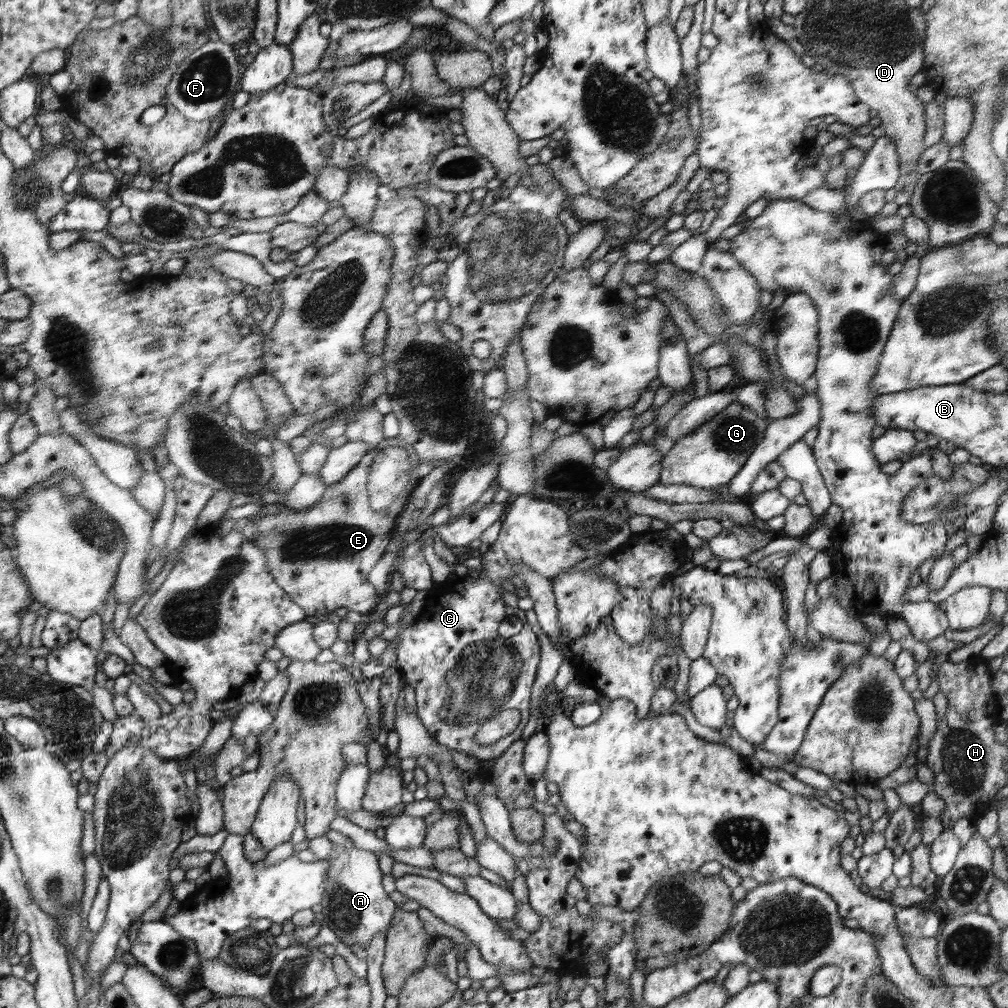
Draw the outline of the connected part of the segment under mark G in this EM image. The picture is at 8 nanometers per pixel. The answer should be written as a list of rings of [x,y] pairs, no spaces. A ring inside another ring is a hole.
[[[730,404],[710,422],[674,443],[662,457],[659,482],[662,485],[687,485],[716,491],[728,490],[730,481],[741,471],[750,453],[764,437],[768,422],[742,404]]]

